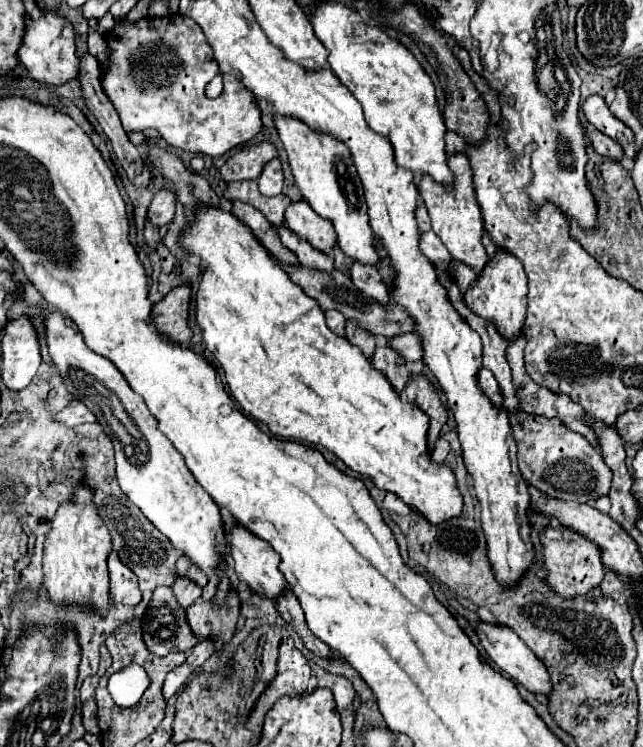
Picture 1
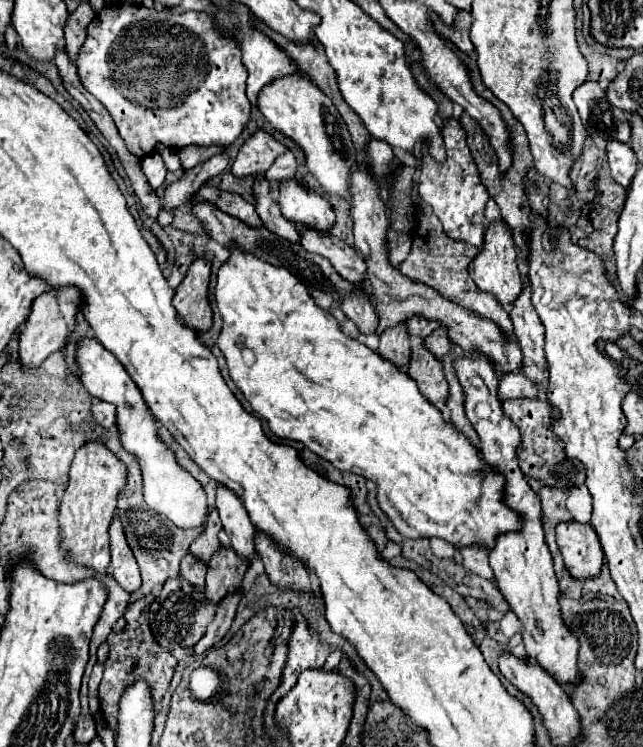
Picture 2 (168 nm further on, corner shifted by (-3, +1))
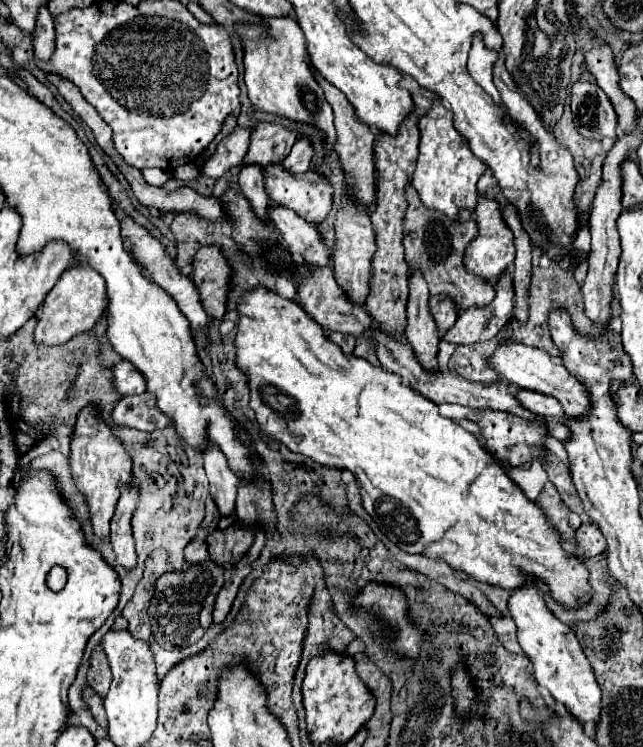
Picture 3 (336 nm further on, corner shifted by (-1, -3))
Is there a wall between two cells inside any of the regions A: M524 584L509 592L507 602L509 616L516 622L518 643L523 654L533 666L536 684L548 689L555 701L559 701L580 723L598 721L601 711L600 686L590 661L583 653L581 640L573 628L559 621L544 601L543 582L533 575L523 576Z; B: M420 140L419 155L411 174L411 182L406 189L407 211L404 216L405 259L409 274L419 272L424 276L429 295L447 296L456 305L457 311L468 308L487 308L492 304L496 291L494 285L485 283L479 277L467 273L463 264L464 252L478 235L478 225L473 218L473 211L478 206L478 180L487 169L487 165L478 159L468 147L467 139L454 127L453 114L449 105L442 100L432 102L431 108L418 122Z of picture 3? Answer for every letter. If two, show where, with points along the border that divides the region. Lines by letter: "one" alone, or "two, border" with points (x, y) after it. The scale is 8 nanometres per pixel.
A: one
B: two, border (410, 182), (423, 204), (451, 220), (463, 210), (472, 212)

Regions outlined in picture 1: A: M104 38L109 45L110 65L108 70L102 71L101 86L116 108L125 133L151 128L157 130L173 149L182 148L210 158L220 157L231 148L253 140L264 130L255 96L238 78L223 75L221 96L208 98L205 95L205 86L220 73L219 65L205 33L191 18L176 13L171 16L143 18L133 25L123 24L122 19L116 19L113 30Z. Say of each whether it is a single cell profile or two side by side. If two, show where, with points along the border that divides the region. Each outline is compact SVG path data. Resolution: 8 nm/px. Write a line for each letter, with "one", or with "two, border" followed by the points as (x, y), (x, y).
A: one

